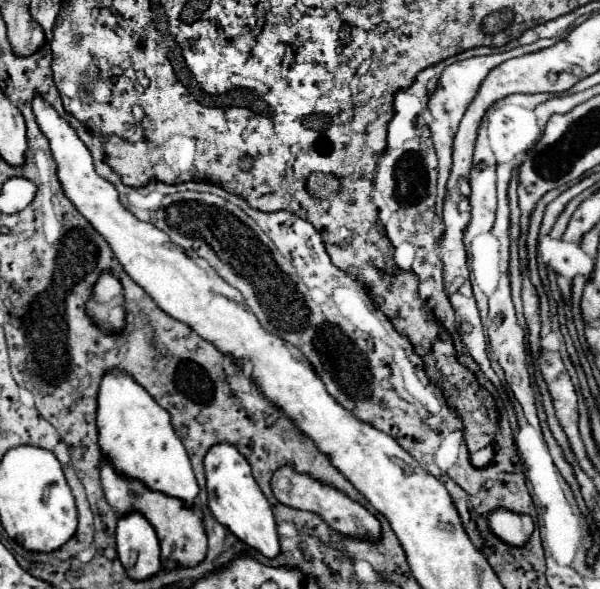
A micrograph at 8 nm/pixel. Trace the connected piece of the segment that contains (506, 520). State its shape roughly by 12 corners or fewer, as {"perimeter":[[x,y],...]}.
{"perimeter":[[507,509],[489,519],[491,529],[509,545],[525,545],[533,519]]}

